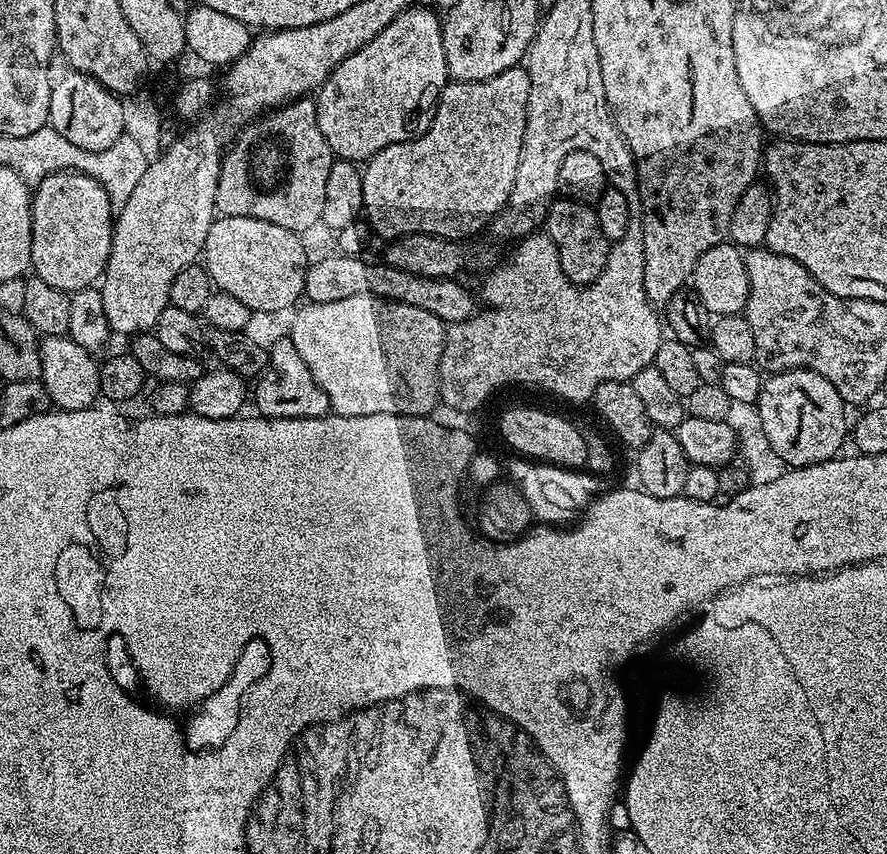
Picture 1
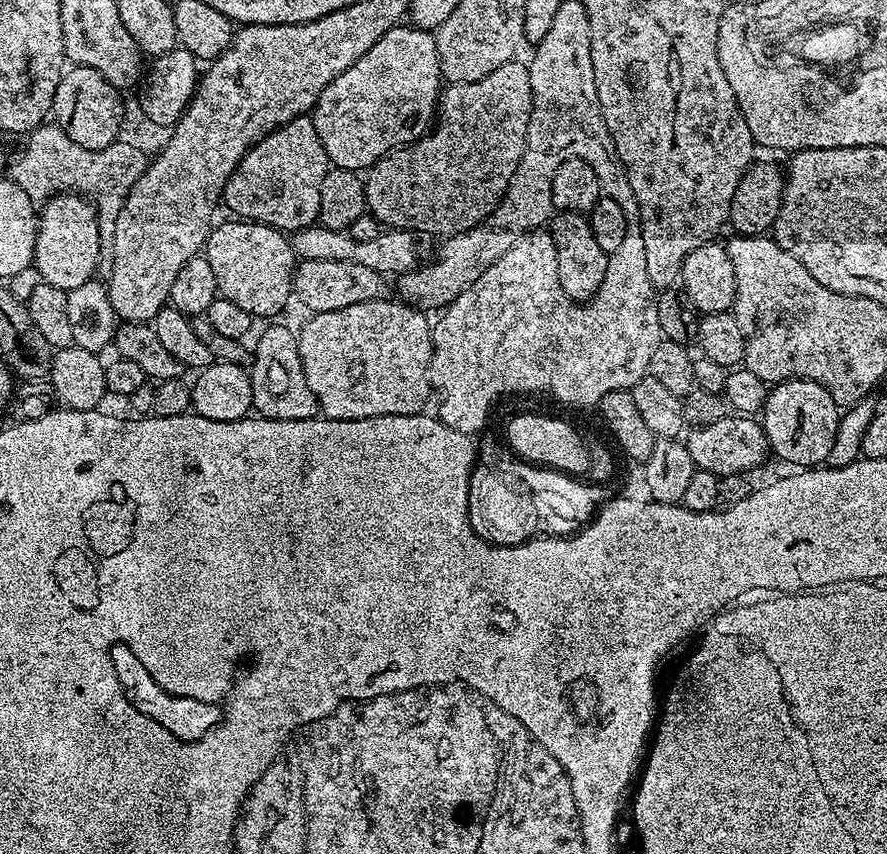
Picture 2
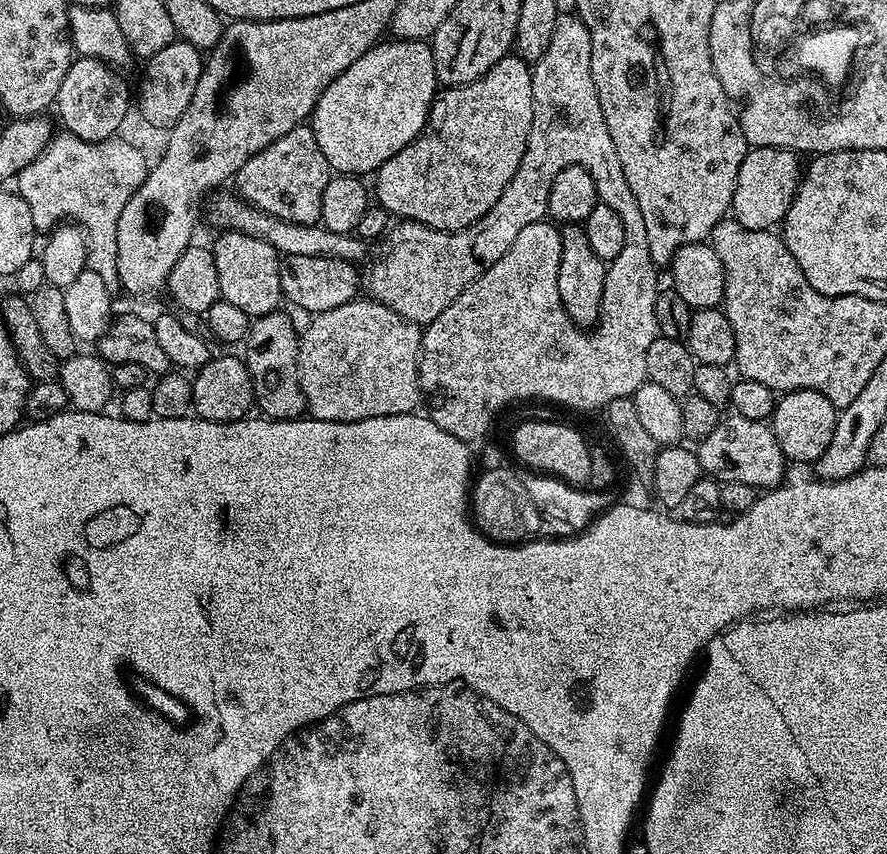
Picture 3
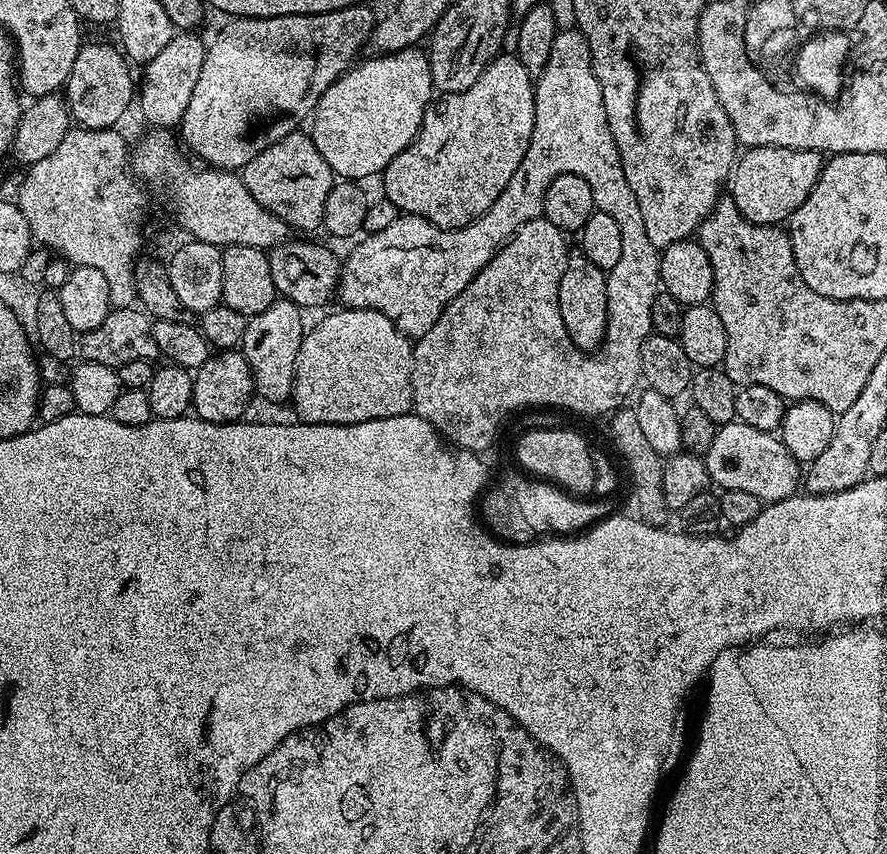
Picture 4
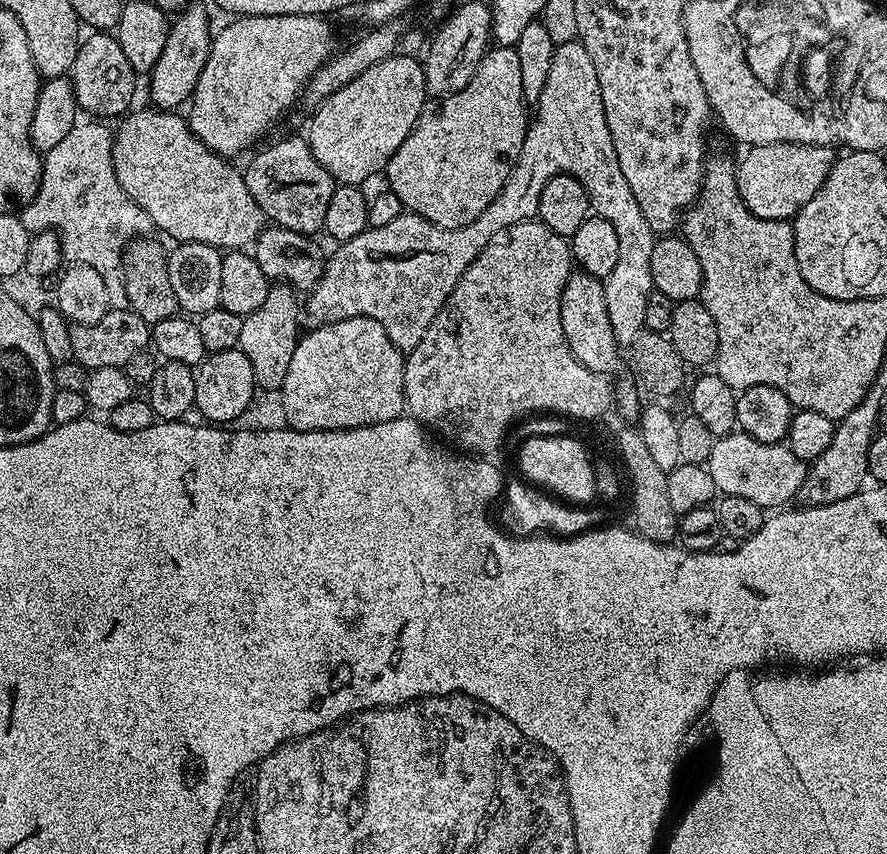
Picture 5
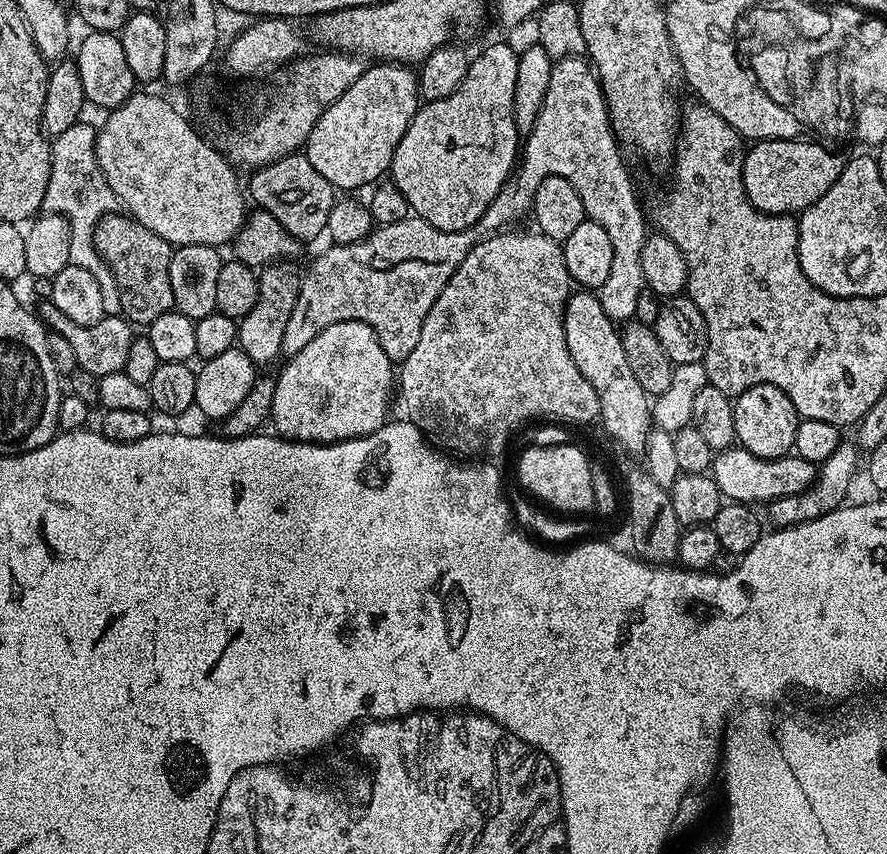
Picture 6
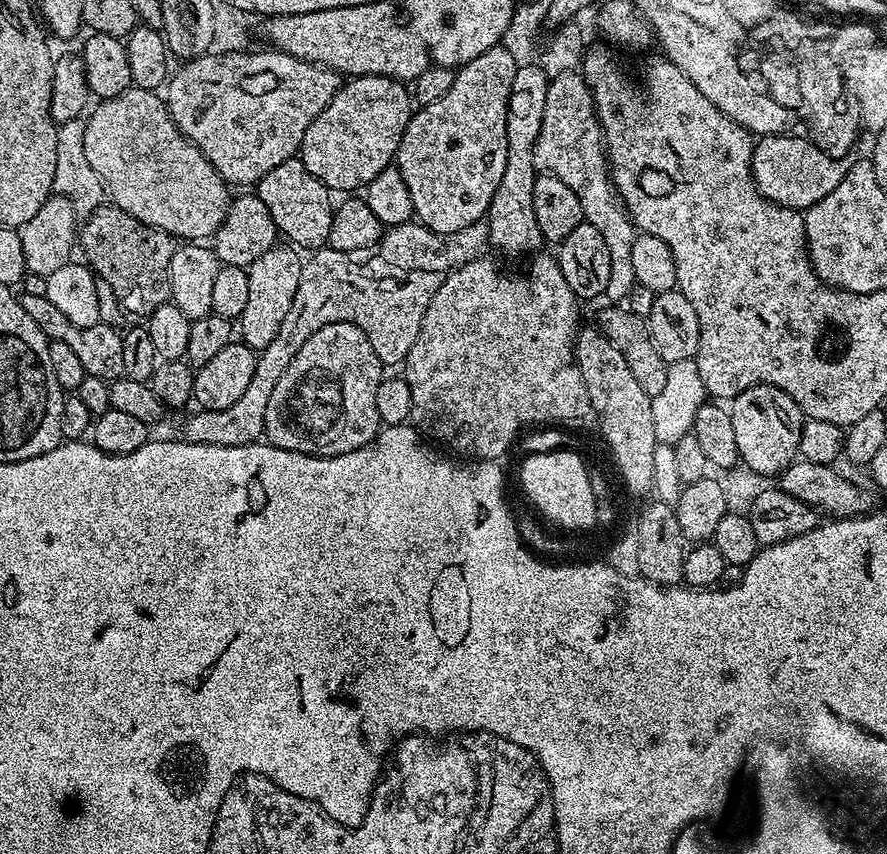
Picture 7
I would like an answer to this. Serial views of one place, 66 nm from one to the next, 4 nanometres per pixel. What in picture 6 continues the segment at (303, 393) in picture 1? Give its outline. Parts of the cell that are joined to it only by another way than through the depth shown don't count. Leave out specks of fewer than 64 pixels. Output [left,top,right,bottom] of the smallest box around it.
[238,262,302,366]

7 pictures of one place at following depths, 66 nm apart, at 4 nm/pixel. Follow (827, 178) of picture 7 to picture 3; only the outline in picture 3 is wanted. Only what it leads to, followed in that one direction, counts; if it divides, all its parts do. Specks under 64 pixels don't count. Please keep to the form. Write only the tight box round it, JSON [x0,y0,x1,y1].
[730,147,802,230]

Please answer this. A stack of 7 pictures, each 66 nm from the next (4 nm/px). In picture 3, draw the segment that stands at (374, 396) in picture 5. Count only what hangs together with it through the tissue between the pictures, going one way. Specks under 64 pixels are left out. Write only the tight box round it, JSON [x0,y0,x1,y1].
[298,298,421,422]

